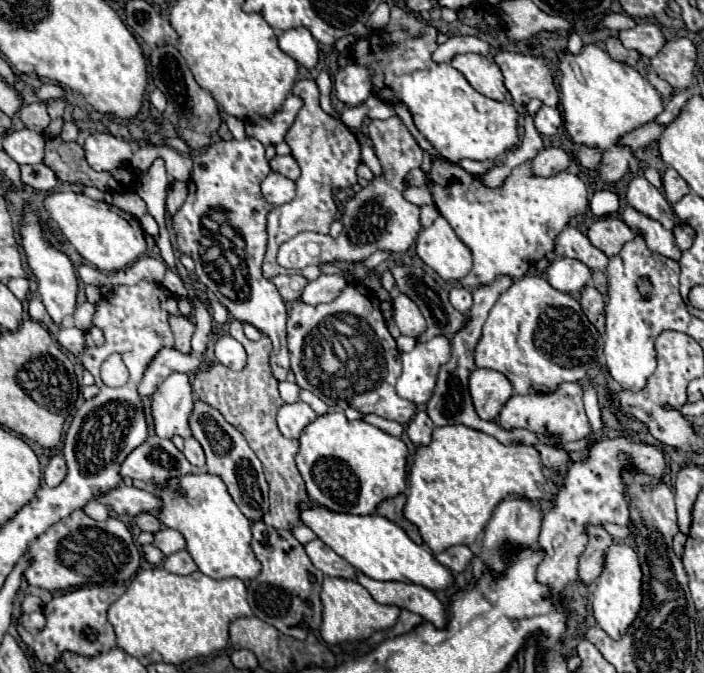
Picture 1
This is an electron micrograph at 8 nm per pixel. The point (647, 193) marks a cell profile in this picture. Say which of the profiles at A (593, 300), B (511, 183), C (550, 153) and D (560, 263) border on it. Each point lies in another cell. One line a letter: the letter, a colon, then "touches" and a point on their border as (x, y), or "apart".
A: apart
B: apart
C: apart
D: apart

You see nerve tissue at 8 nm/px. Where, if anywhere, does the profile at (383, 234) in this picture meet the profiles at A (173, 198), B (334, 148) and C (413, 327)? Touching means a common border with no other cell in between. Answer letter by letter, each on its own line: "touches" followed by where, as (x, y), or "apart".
A: apart
B: touches (289, 239)
C: apart

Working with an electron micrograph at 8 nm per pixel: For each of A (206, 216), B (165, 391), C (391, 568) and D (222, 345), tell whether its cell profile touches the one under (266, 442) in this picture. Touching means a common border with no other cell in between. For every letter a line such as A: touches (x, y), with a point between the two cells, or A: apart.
A: touches (269, 356)
B: touches (193, 390)
C: touches (298, 509)
D: touches (243, 349)

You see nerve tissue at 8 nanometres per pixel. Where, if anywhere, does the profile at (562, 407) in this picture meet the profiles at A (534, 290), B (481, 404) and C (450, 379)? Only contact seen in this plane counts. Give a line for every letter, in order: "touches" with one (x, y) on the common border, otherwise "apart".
A: touches (549, 390)
B: touches (503, 405)
C: touches (518, 427)

